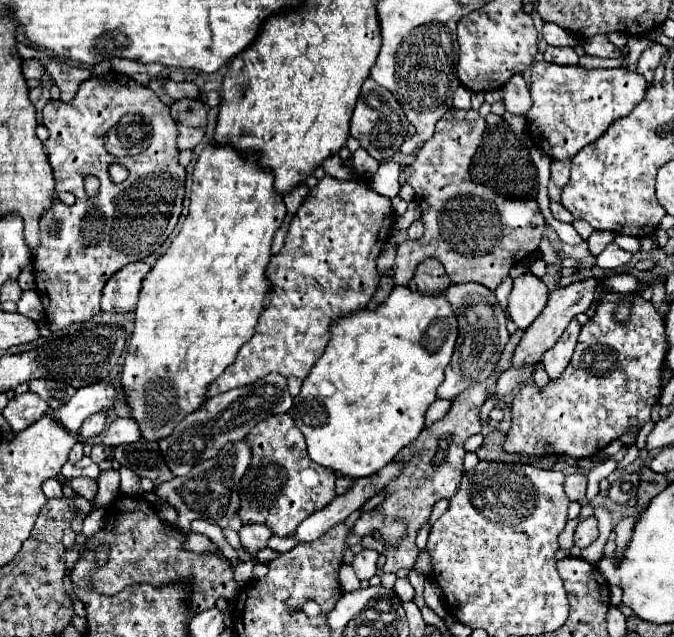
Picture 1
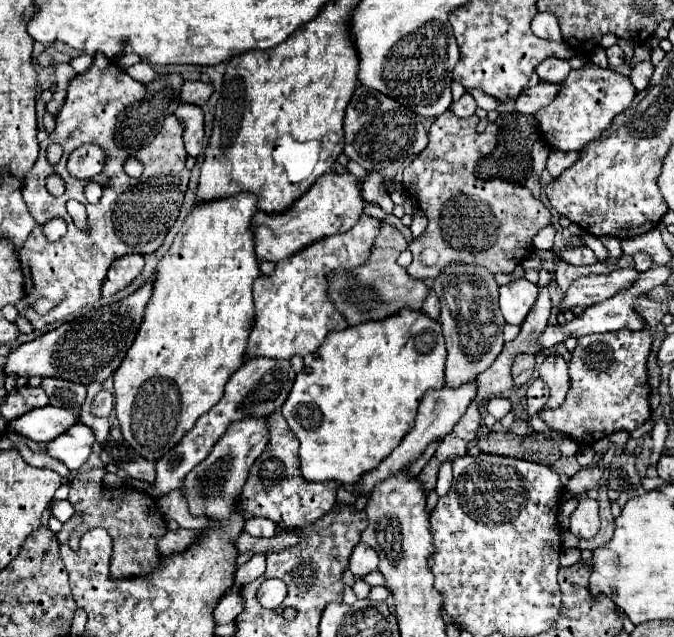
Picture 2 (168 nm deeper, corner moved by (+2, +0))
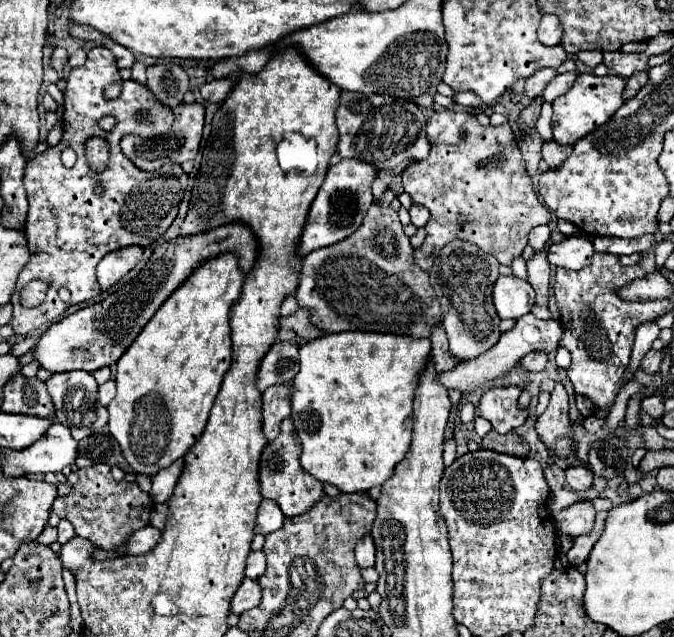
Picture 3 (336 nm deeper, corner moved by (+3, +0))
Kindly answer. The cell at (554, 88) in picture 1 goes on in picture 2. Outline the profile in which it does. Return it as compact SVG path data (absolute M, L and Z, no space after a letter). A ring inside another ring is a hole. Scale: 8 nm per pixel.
M592 63L578 71L570 71L560 85L562 87L552 103L534 115L546 145L560 151L582 151L590 141L598 139L610 127L612 119L626 111L636 97L636 89L628 77Z

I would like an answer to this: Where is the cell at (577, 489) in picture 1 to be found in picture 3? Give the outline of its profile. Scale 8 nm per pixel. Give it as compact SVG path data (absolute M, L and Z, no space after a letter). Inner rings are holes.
M577 465L577 467L569 467L565 471L565 479L573 491L585 491L593 483L593 473L587 467Z

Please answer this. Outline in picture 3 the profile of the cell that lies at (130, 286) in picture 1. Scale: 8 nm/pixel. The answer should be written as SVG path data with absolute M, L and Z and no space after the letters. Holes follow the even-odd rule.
M123 247L103 257L97 265L97 281L103 291L115 285L123 275L127 275L141 259L143 247Z

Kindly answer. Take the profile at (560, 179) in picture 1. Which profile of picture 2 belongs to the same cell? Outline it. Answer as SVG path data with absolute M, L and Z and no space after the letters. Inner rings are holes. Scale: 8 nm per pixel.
M550 151L546 169L552 177L560 177L568 167L572 167L578 159L576 151Z

